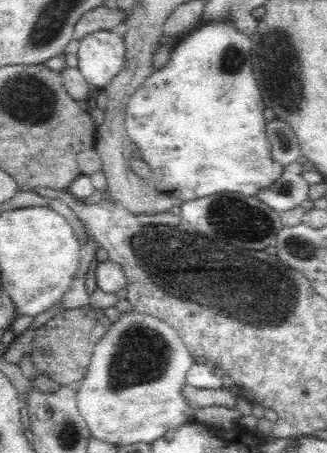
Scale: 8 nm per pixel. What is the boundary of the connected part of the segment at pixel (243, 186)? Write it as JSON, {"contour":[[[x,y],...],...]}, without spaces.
{"contour":[[[228,20],[219,22],[207,22],[203,26],[195,27],[182,38],[182,42],[173,50],[171,59],[159,70],[154,70],[146,81],[133,93],[133,96],[126,104],[126,117],[124,120],[129,138],[134,142],[138,155],[150,166],[152,179],[145,182],[153,191],[177,197],[182,202],[197,198],[207,197],[216,193],[240,193],[245,197],[257,197],[261,190],[269,189],[276,180],[281,178],[281,172],[285,165],[275,161],[271,155],[271,143],[267,139],[265,118],[265,101],[261,96],[261,90],[257,84],[254,72],[252,71],[253,56],[251,56],[251,39],[242,32],[239,32]]]}

